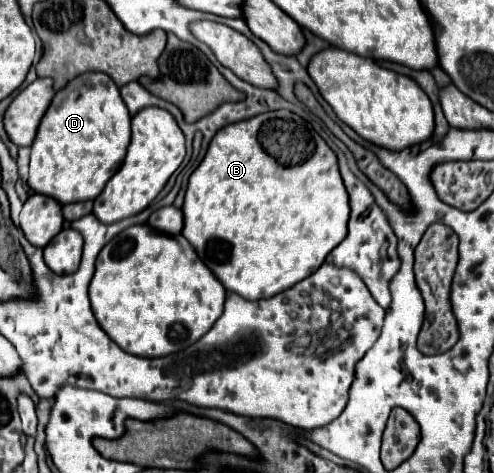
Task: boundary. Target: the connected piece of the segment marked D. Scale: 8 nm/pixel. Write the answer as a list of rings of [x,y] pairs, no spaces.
[[[82,73],[72,79],[64,91],[60,91],[52,107],[46,111],[30,153],[30,177],[28,185],[42,195],[54,197],[58,203],[90,201],[100,195],[108,179],[120,169],[126,147],[130,143],[130,113],[120,97],[116,83],[106,73]]]

